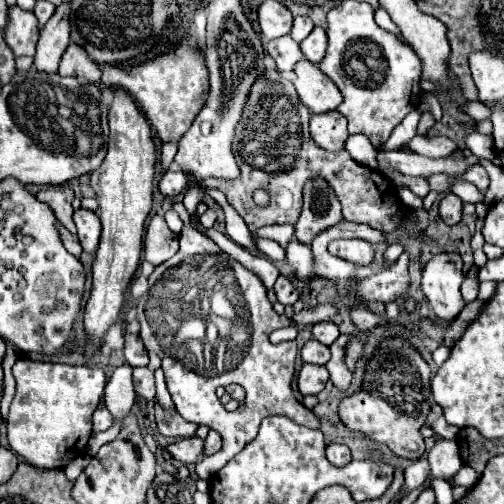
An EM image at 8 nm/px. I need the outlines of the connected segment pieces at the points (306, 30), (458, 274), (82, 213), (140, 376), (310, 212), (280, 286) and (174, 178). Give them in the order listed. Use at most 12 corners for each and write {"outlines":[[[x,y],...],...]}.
{"outlines":[[[296,16],[290,30],[294,42],[302,42],[314,24],[308,16]],[[458,252],[434,254],[422,292],[434,314],[454,320],[464,308]],[[86,208],[74,212],[78,240],[94,254],[100,240],[100,218]],[[134,368],[136,394],[154,400],[154,372]],[[324,180],[304,186],[296,240],[310,244],[342,222],[334,192]],[[286,276],[274,284],[280,304],[294,304],[298,290]],[[168,170],[160,180],[160,192],[176,196],[188,186],[180,170]]]}

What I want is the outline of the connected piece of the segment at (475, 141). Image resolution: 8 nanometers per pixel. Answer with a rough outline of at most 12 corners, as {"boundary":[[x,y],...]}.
{"boundary":[[472,131],[467,148],[478,158],[496,157],[491,136]]}

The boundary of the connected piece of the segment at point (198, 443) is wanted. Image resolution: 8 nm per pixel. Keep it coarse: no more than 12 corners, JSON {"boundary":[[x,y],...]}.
{"boundary":[[190,436],[170,444],[168,452],[182,464],[204,454],[204,440]]}

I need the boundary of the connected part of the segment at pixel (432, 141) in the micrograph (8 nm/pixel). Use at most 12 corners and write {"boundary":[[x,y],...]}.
{"boundary":[[414,136],[416,154],[444,158],[456,150],[446,136]]}

